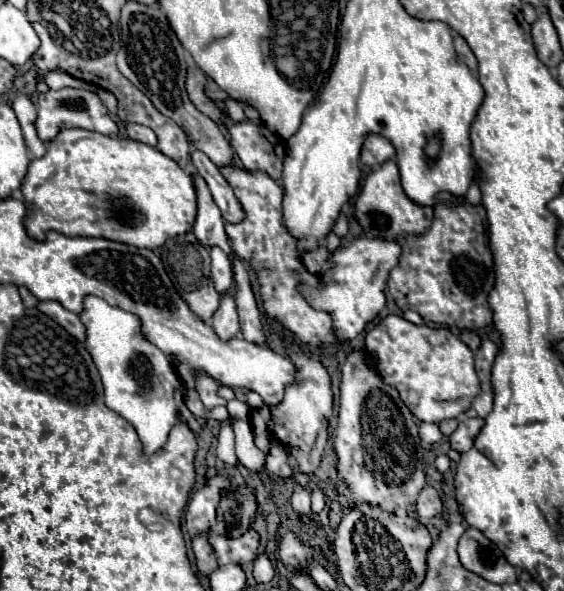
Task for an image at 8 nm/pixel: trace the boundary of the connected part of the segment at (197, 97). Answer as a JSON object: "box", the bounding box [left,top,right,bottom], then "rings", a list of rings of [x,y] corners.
{"box":[186,70,222,124],"rings":[[[188,70],[188,76],[186,76],[186,92],[192,100],[192,104],[202,112],[206,114],[208,118],[212,118],[216,124],[222,122],[222,110],[206,96],[204,92],[204,86],[206,86],[206,76],[200,72],[200,70]]]}

